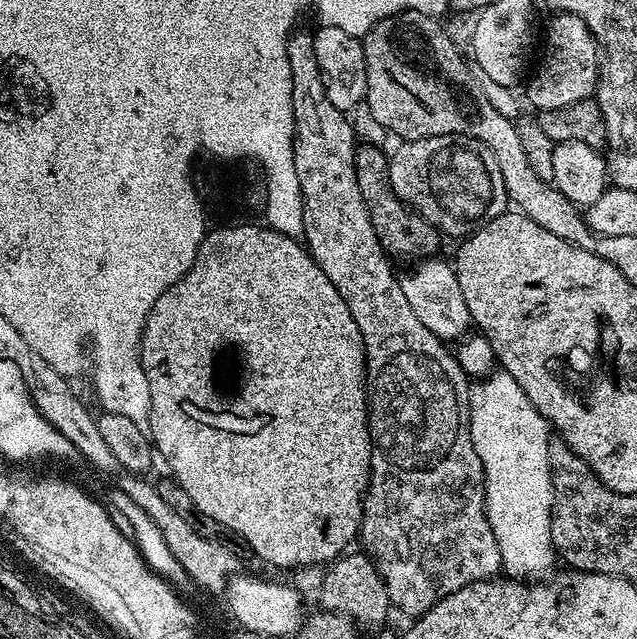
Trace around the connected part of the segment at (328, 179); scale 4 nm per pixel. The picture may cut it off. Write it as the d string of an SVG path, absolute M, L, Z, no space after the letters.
M293 31L288 38L288 57L290 58L290 74L292 75L292 113L294 114L294 134L292 135L292 149L294 150L294 171L298 174L298 186L302 190L304 203L304 235L303 243L308 252L318 262L322 274L334 282L334 290L342 294L346 306L350 306L350 314L354 314L354 322L358 322L358 330L362 330L364 343L364 365L368 371L368 433L372 439L372 469L368 479L368 491L364 494L364 517L360 523L358 533L359 543L364 543L367 555L376 561L376 569L384 580L389 605L400 612L405 612L408 618L420 616L426 610L434 607L446 594L458 590L467 584L479 580L491 580L499 577L502 572L502 554L498 550L498 542L494 538L494 530L490 530L490 522L486 514L486 490L484 489L484 467L482 458L474 450L474 442L468 425L468 394L470 378L462 370L451 351L447 352L445 341L439 340L410 310L410 302L406 302L406 294L402 294L397 273L392 273L393 261L383 246L378 242L376 231L372 225L370 214L366 210L366 202L362 202L362 194L358 190L356 177L356 150L358 141L352 133L349 117L337 110L326 98L326 90L322 86L322 78L318 70L318 58L314 58L313 33Z

